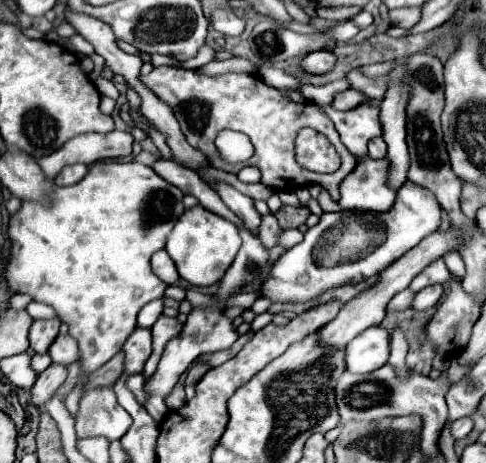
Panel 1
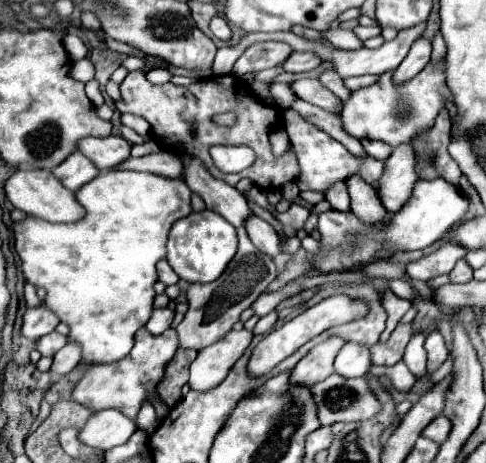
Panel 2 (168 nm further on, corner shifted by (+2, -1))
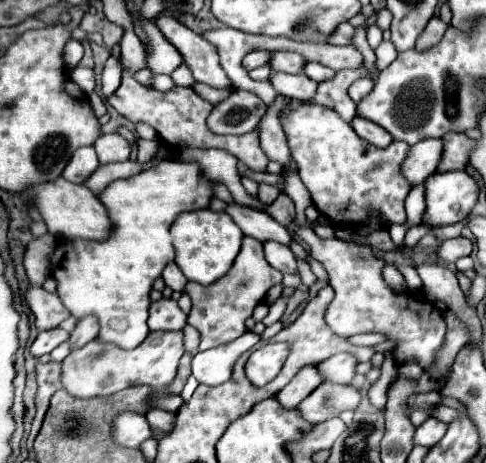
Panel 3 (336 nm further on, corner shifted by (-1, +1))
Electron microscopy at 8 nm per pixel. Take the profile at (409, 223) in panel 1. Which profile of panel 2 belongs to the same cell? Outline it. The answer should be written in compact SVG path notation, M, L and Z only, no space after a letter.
M433 179L433 181L417 181L409 203L405 203L401 211L393 215L393 221L381 225L365 225L351 211L349 213L325 211L319 215L321 251L313 255L313 269L329 273L359 263L369 263L379 249L387 249L391 253L425 249L435 241L439 241L453 225L461 223L467 207L469 201L459 191L459 187L447 183L445 179Z

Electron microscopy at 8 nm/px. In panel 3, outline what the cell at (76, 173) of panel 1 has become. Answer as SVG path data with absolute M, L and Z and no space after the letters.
M80 147L74 151L70 163L62 171L62 177L72 183L84 183L96 169L98 169L98 157L94 153L94 147Z

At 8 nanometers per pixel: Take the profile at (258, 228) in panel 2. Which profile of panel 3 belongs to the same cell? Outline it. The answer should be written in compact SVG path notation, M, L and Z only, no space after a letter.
M266 241L264 253L266 253L266 261L274 269L278 269L282 273L296 273L296 257L290 247L286 247L278 241Z

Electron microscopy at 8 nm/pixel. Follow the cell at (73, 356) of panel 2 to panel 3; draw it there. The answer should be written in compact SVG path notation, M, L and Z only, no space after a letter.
M84 317L84 319L80 319L76 329L70 333L70 339L68 339L70 349L76 351L76 349L84 347L92 339L96 339L96 335L98 335L98 321L96 321L96 317Z

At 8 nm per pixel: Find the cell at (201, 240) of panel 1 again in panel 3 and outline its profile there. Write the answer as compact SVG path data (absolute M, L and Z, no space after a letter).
M210 209L182 213L174 221L170 235L172 235L172 245L176 249L176 265L180 267L180 271L186 275L188 281L204 285L214 283L232 267L242 243L242 231L228 217L228 213L224 211L216 213Z

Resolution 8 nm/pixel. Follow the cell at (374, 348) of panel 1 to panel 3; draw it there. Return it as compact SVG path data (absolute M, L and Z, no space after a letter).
M338 353L326 361L322 361L320 365L320 371L326 375L328 381L334 381L334 383L350 383L354 373L356 373L356 365L358 365L358 359L350 353Z

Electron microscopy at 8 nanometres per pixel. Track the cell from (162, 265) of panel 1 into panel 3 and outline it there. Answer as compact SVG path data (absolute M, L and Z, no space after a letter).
M168 263L162 271L162 279L168 287L172 287L174 291L184 291L184 285L186 285L186 277L182 275L182 271L176 267L176 263Z

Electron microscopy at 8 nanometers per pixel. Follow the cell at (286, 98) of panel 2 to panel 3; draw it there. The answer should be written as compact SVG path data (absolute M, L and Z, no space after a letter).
M234 91L226 101L214 105L208 115L208 129L218 135L242 135L248 133L248 113L264 115L266 105L250 91Z

